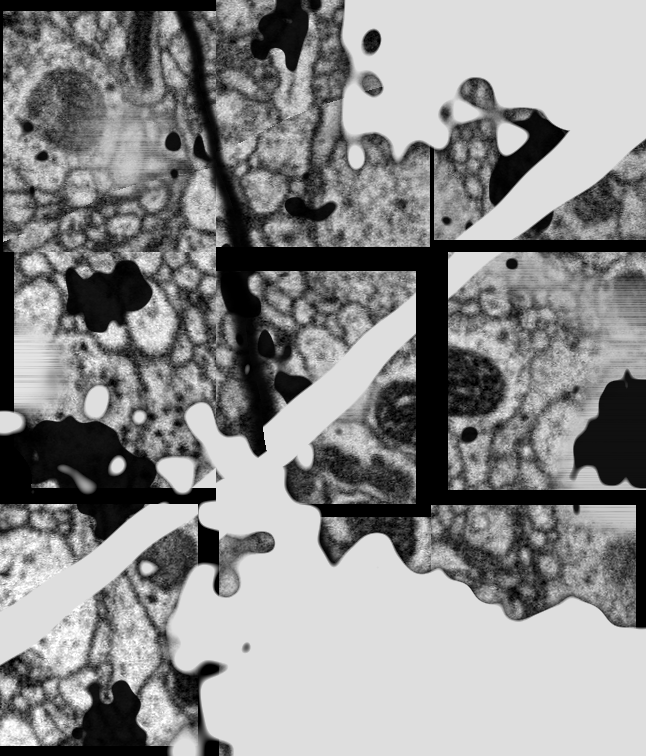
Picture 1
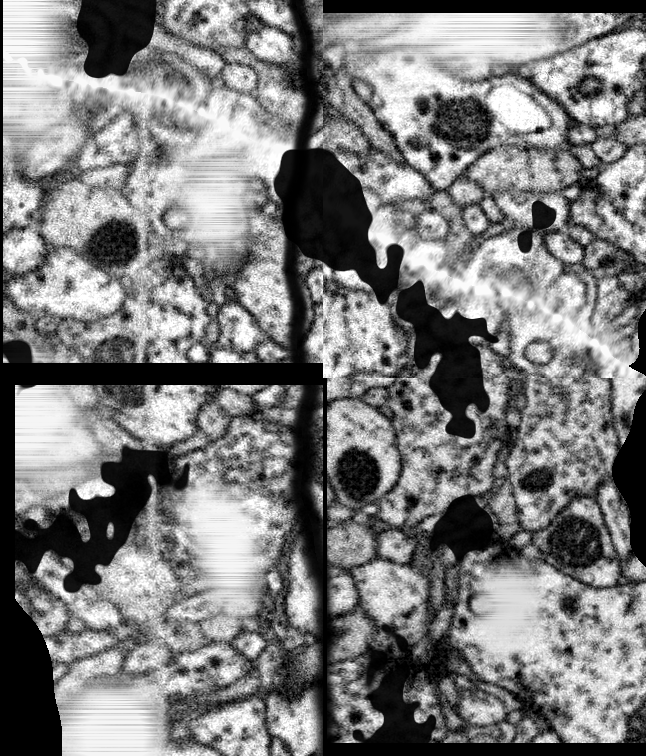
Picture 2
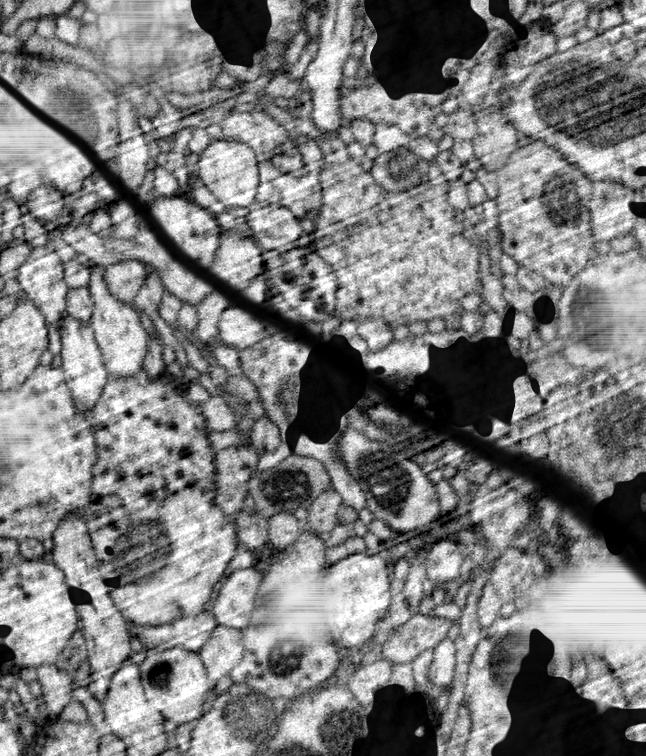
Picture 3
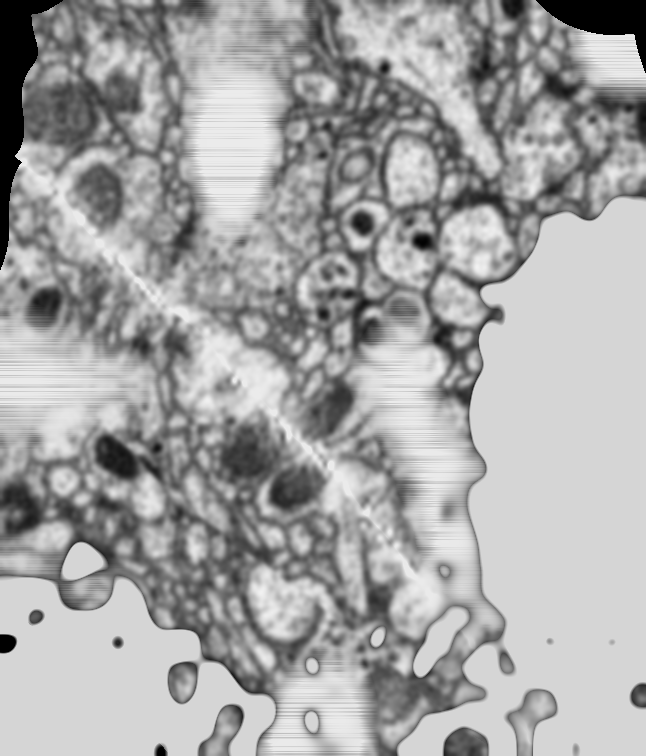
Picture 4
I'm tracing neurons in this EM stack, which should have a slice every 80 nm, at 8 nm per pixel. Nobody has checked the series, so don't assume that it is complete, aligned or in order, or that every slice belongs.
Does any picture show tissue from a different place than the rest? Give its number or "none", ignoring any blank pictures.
2

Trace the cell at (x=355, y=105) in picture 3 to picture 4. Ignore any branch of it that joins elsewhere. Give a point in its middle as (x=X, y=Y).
(x=222, y=8)

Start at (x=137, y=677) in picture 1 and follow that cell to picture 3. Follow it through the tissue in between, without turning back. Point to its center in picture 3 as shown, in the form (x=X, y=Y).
(x=106, y=631)

